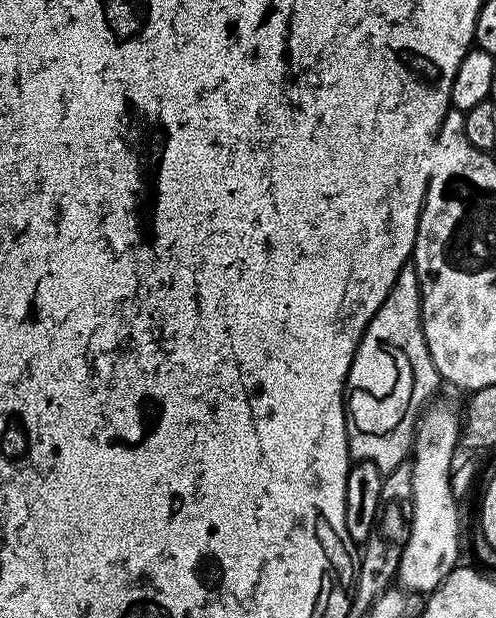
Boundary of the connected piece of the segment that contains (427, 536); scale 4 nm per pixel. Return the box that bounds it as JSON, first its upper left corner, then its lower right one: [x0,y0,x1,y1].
[398,410,461,594]

